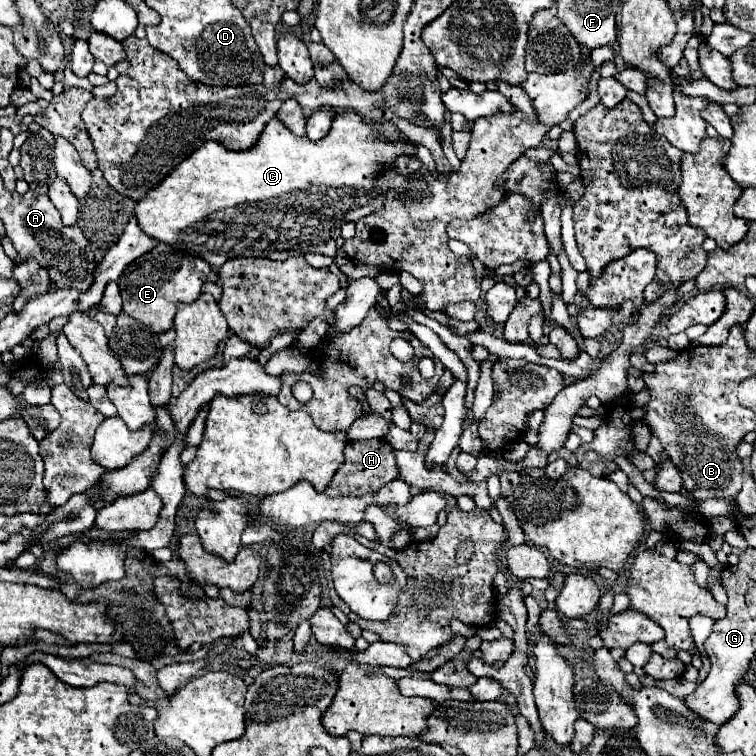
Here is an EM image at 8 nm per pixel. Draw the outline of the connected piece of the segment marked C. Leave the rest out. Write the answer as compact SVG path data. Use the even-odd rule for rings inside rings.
M357 112L337 114L331 132L319 142L291 134L277 122L277 118L273 118L263 128L257 144L249 150L235 152L223 148L221 142L205 142L135 206L135 218L145 234L175 248L187 248L187 252L201 256L215 268L221 268L227 260L239 256L287 260L289 256L313 252L333 258L337 252L335 240L341 236L343 222L357 222L385 204L385 198L375 188L375 180L395 168L399 156L415 154L417 148L413 142L393 142L383 138Z

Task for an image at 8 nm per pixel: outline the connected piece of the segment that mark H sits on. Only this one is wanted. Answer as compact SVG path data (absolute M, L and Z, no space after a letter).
M355 440L345 446L345 462L339 472L329 482L325 494L335 496L363 496L369 492L377 492L377 488L387 482L399 478L399 468L395 462L393 446L387 440Z

